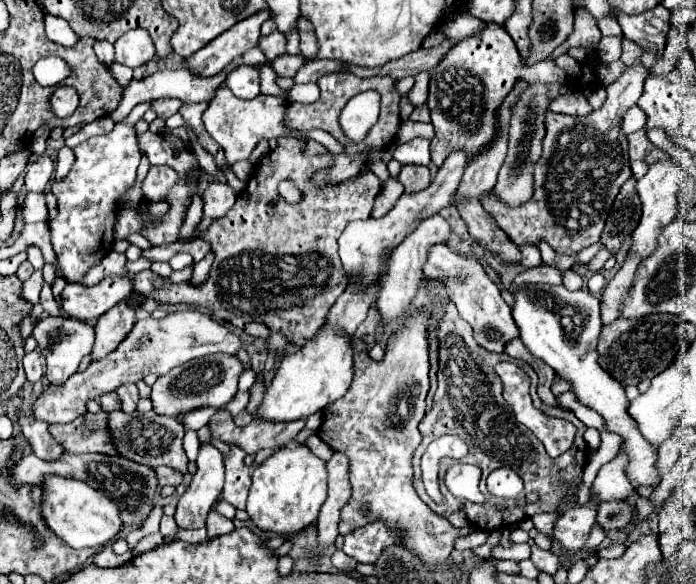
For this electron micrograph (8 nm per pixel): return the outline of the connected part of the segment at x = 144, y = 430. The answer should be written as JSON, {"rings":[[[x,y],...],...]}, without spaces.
{"rings":[[[122,410],[108,414],[108,434],[112,436],[112,446],[118,456],[128,460],[136,460],[138,464],[146,466],[170,466],[182,474],[186,474],[186,452],[182,448],[184,428],[176,418],[166,418],[156,412],[132,412],[126,414]]]}

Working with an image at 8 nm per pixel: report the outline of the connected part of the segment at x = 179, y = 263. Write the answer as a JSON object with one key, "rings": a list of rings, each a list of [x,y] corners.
{"rings":[[[178,253],[170,259],[169,264],[173,270],[182,270],[182,268],[185,268],[192,262],[193,258],[190,254]]]}

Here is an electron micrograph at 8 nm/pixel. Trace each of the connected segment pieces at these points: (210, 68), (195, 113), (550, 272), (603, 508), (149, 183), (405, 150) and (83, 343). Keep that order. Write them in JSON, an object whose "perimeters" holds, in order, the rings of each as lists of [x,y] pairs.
{"perimeters":[[[[264,10],[252,18],[246,18],[244,22],[238,22],[232,26],[232,30],[228,30],[228,34],[220,34],[220,38],[214,38],[208,46],[204,46],[204,50],[198,50],[192,54],[192,58],[184,58],[184,66],[202,76],[216,76],[230,62],[258,44],[260,26],[268,18],[270,12]]],[[[200,102],[200,104],[184,104],[184,106],[180,108],[180,114],[182,114],[184,120],[192,126],[194,134],[198,136],[196,140],[214,156],[216,164],[218,164],[220,168],[224,168],[224,164],[226,164],[224,150],[220,150],[220,146],[216,146],[216,142],[212,142],[212,138],[208,138],[208,132],[204,130],[202,114],[204,114],[204,108],[206,108],[206,106],[208,106],[208,104],[204,104],[204,102]]],[[[538,266],[538,268],[528,268],[522,274],[514,278],[516,284],[520,282],[546,282],[546,284],[562,284],[562,272],[550,266]]],[[[604,502],[598,508],[598,524],[604,530],[624,530],[632,522],[632,514],[628,502]]],[[[158,170],[148,172],[148,176],[142,182],[142,198],[148,202],[160,202],[166,198],[166,194],[172,190],[172,186],[178,182],[176,170]]],[[[412,138],[410,142],[398,144],[394,148],[394,160],[400,164],[430,164],[430,140]]],[[[46,316],[38,320],[32,328],[32,338],[38,342],[38,352],[46,360],[46,378],[52,384],[62,384],[66,382],[68,376],[76,372],[80,366],[80,360],[92,352],[92,342],[94,342],[94,328],[86,322],[74,320],[74,318],[64,318],[64,316]]]]}

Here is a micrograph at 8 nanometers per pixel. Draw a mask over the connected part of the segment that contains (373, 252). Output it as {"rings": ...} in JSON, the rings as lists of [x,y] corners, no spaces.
{"rings":[[[452,150],[450,156],[444,160],[444,164],[438,168],[432,186],[428,186],[422,192],[416,194],[402,194],[402,198],[398,200],[398,204],[382,218],[368,218],[368,220],[356,220],[350,222],[346,226],[346,230],[342,232],[342,236],[338,238],[338,246],[340,246],[340,260],[344,266],[344,276],[348,278],[348,282],[356,288],[356,290],[366,290],[378,276],[382,264],[384,264],[384,256],[390,254],[396,246],[400,246],[400,242],[404,242],[404,238],[428,216],[438,214],[438,210],[450,206],[452,196],[456,192],[456,186],[460,184],[460,178],[464,174],[464,166],[470,162],[468,154],[464,154],[464,150]]]}

